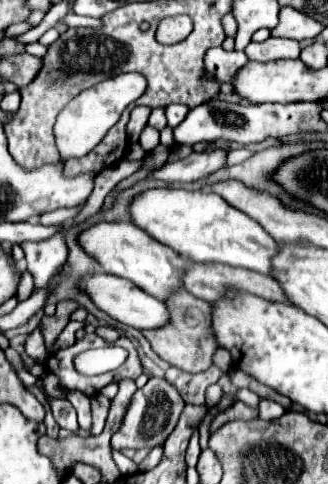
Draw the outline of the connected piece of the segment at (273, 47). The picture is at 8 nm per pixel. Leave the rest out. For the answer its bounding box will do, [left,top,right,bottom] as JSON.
[244,36,301,62]

